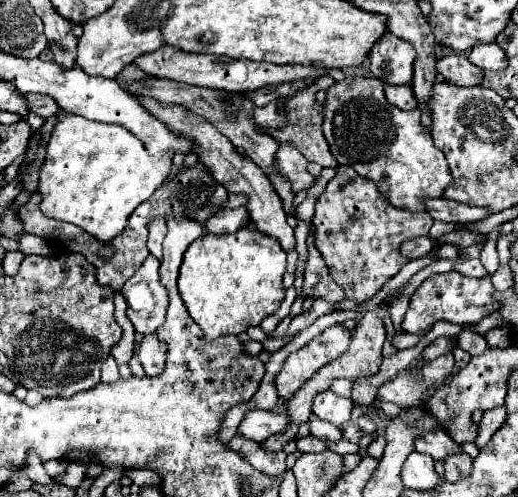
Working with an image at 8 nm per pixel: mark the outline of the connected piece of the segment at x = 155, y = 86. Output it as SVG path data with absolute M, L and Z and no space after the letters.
M145 78L145 86L141 86L141 98L157 98L161 102L169 102L169 104L179 104L185 106L187 110L193 110L195 114L201 114L209 124L217 126L217 130L227 136L235 148L241 148L245 152L247 158L251 158L257 166L261 166L261 170L269 176L269 180L273 182L273 188L277 190L277 194L281 194L281 202L285 206L285 214L297 216L295 212L295 204L293 204L293 190L289 186L289 182L285 182L285 178L281 178L281 174L277 174L277 168L273 166L273 154L277 154L277 142L273 142L271 136L267 134L259 134L255 132L253 120L251 120L251 112L253 112L253 102L243 98L241 94L235 92L225 92L225 90L211 90L211 88L199 88L199 86L191 86L191 84L181 84L181 82L173 82L173 80L159 80L159 78Z

